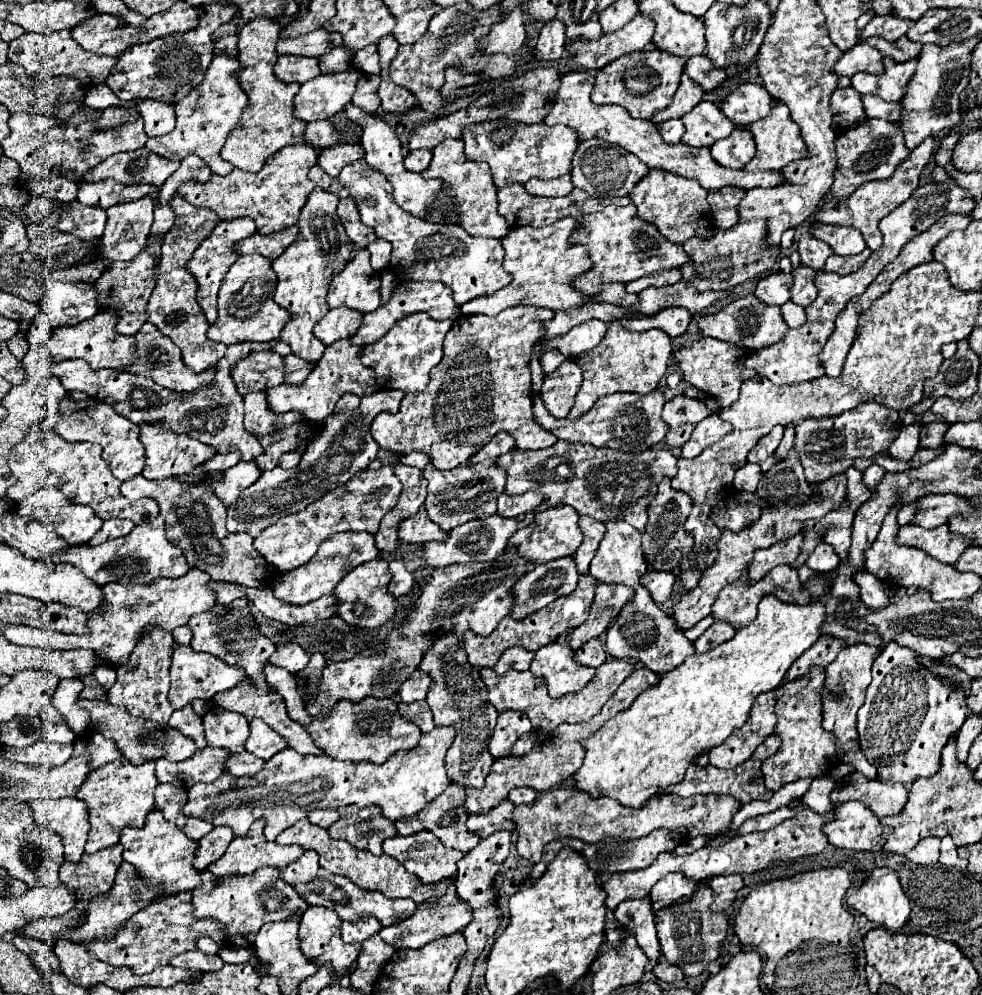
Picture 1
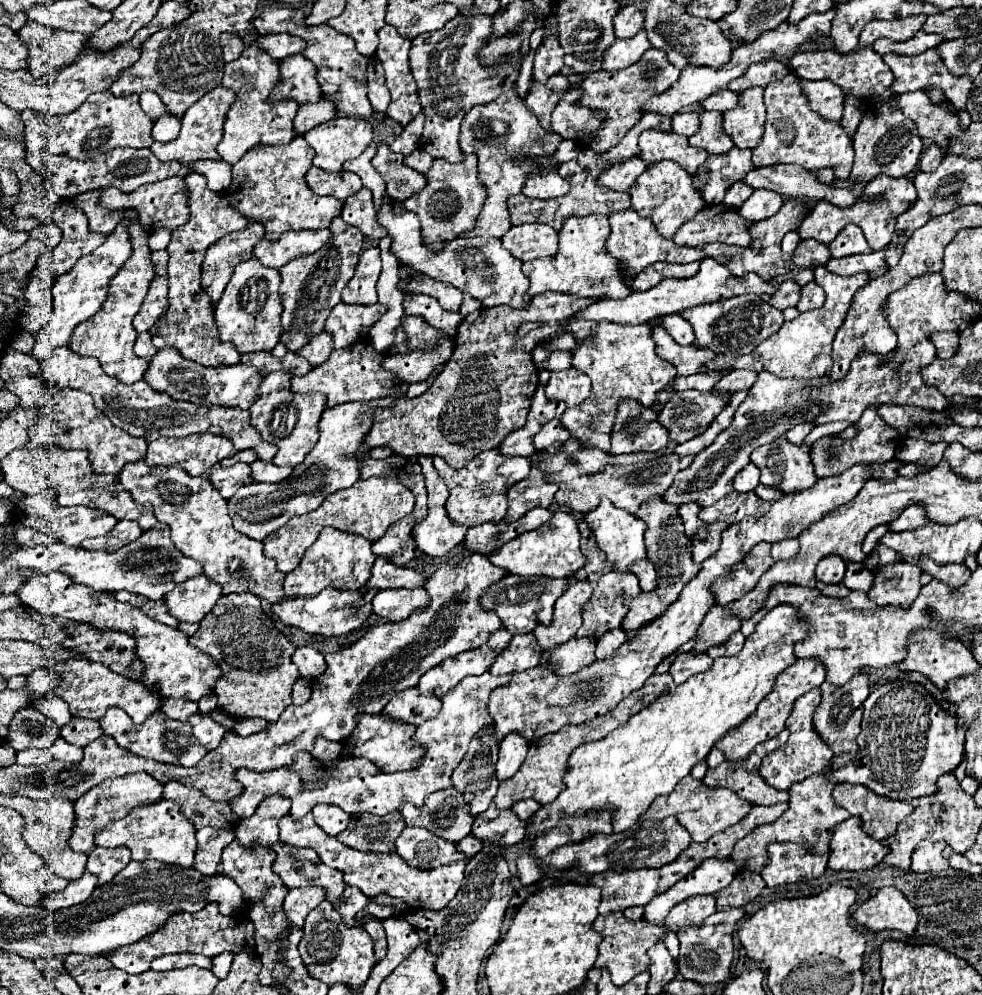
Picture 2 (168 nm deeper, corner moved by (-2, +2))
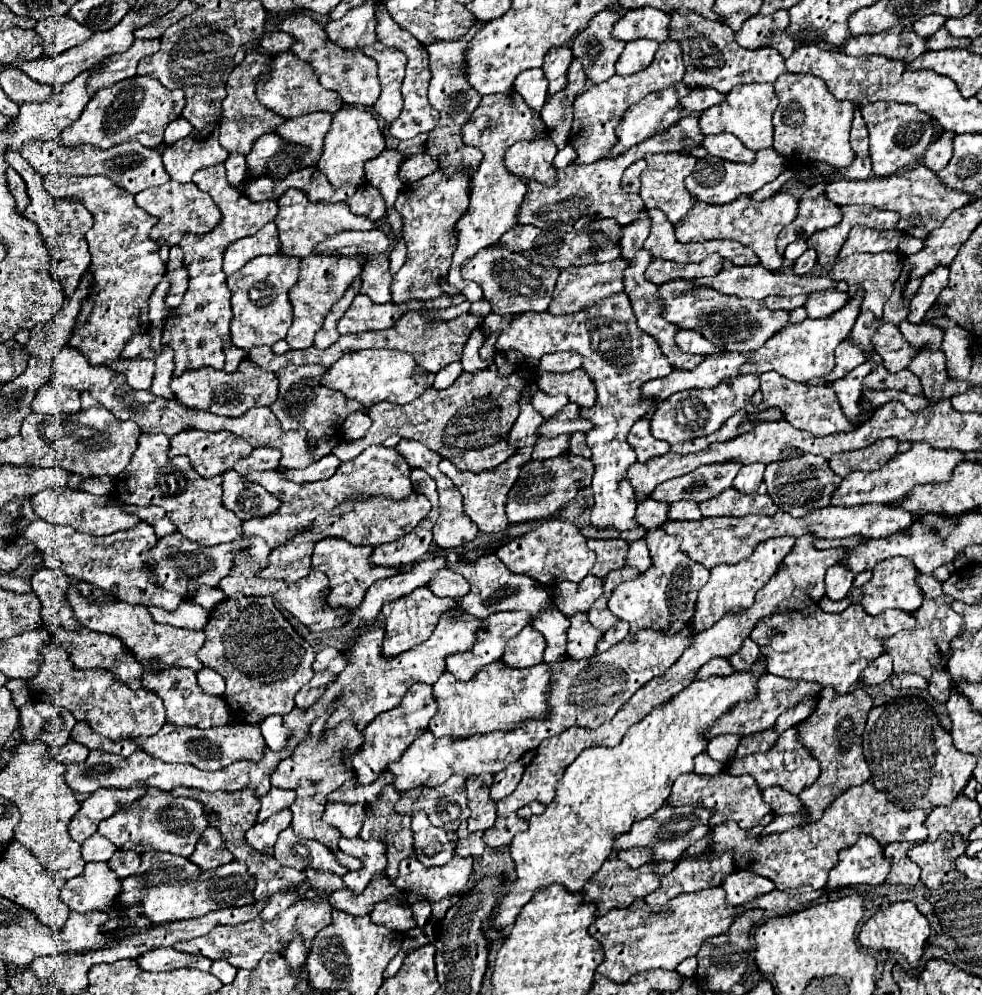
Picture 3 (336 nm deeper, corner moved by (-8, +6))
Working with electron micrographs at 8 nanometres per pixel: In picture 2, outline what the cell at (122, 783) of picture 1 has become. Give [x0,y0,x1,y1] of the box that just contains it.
[69,773,163,853]

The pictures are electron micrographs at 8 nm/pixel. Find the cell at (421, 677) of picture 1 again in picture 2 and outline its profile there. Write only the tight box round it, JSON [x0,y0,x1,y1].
[417,627,513,697]

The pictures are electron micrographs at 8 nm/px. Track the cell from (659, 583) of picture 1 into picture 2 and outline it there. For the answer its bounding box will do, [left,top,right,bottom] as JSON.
[631,559,657,591]

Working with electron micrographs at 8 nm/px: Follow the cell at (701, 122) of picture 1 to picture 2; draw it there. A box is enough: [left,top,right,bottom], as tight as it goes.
[689,111,733,153]

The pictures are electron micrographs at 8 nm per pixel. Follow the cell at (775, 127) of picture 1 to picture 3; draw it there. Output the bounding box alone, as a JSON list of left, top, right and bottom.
[773,75,855,169]

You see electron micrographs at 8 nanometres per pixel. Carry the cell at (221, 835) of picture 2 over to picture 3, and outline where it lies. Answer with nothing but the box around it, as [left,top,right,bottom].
[189,827,233,869]

